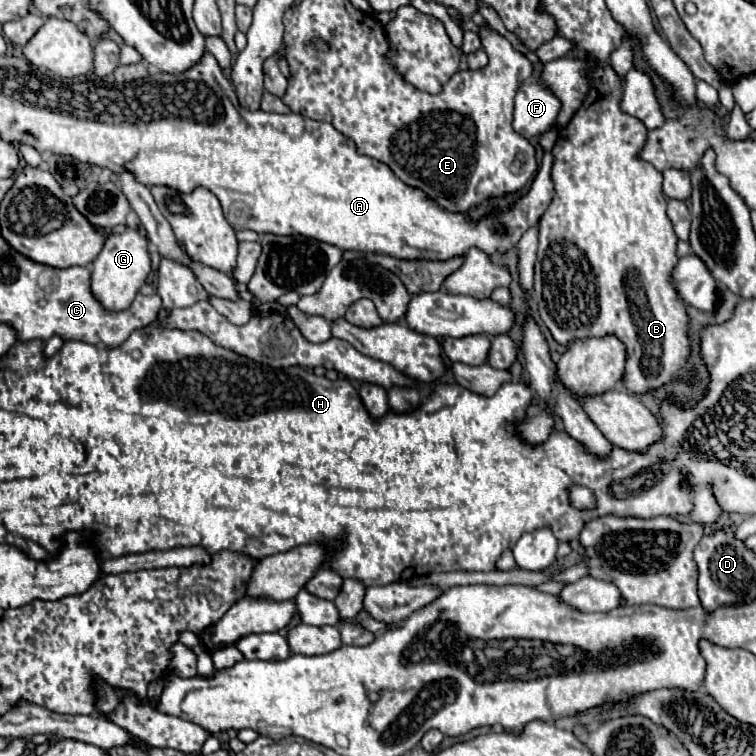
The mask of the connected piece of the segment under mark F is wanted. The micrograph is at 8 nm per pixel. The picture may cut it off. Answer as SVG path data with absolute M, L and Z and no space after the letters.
M521 82L515 96L515 120L513 128L525 138L541 136L551 130L561 112L561 100L541 82Z

